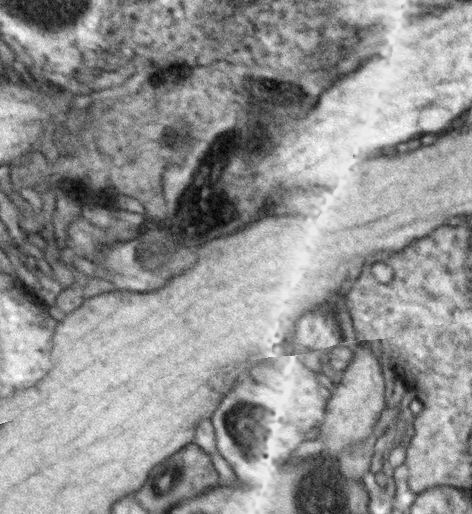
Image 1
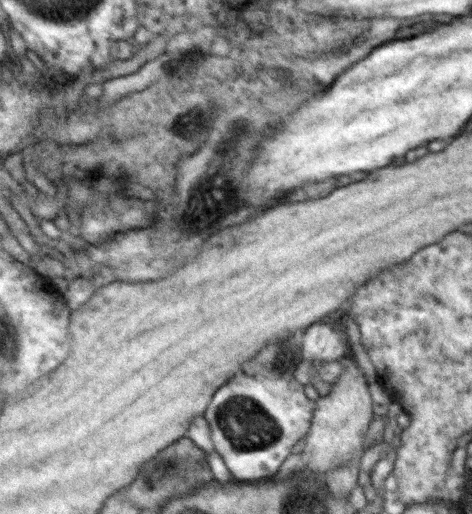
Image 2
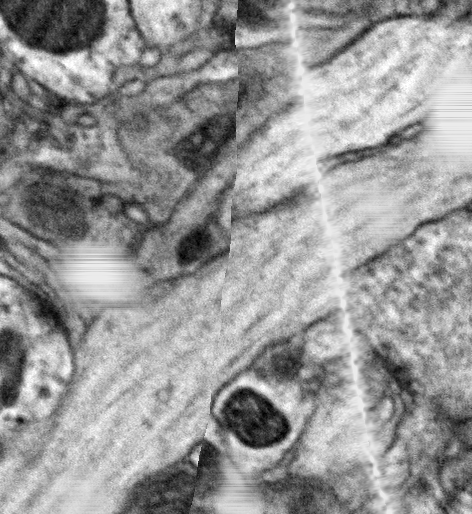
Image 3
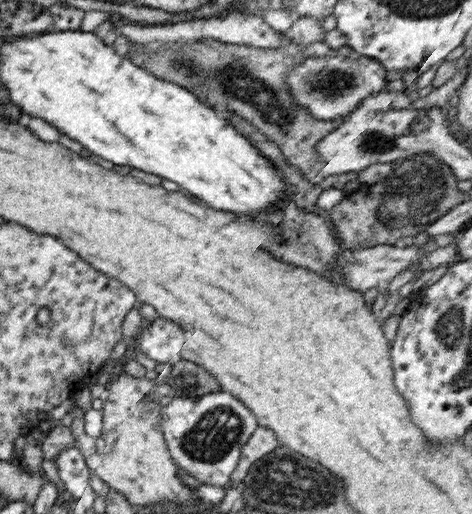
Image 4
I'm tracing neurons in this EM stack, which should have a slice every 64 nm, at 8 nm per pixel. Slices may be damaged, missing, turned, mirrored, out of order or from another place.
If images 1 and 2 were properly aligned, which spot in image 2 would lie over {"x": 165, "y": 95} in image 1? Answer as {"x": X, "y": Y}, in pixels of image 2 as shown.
{"x": 178, "y": 83}

